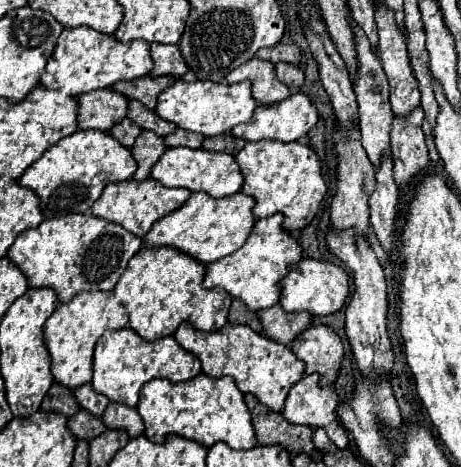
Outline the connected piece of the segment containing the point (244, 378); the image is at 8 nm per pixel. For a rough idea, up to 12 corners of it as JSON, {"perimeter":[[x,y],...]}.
{"perimeter":[[226,324],[174,338],[272,412],[304,376],[288,346]]}

